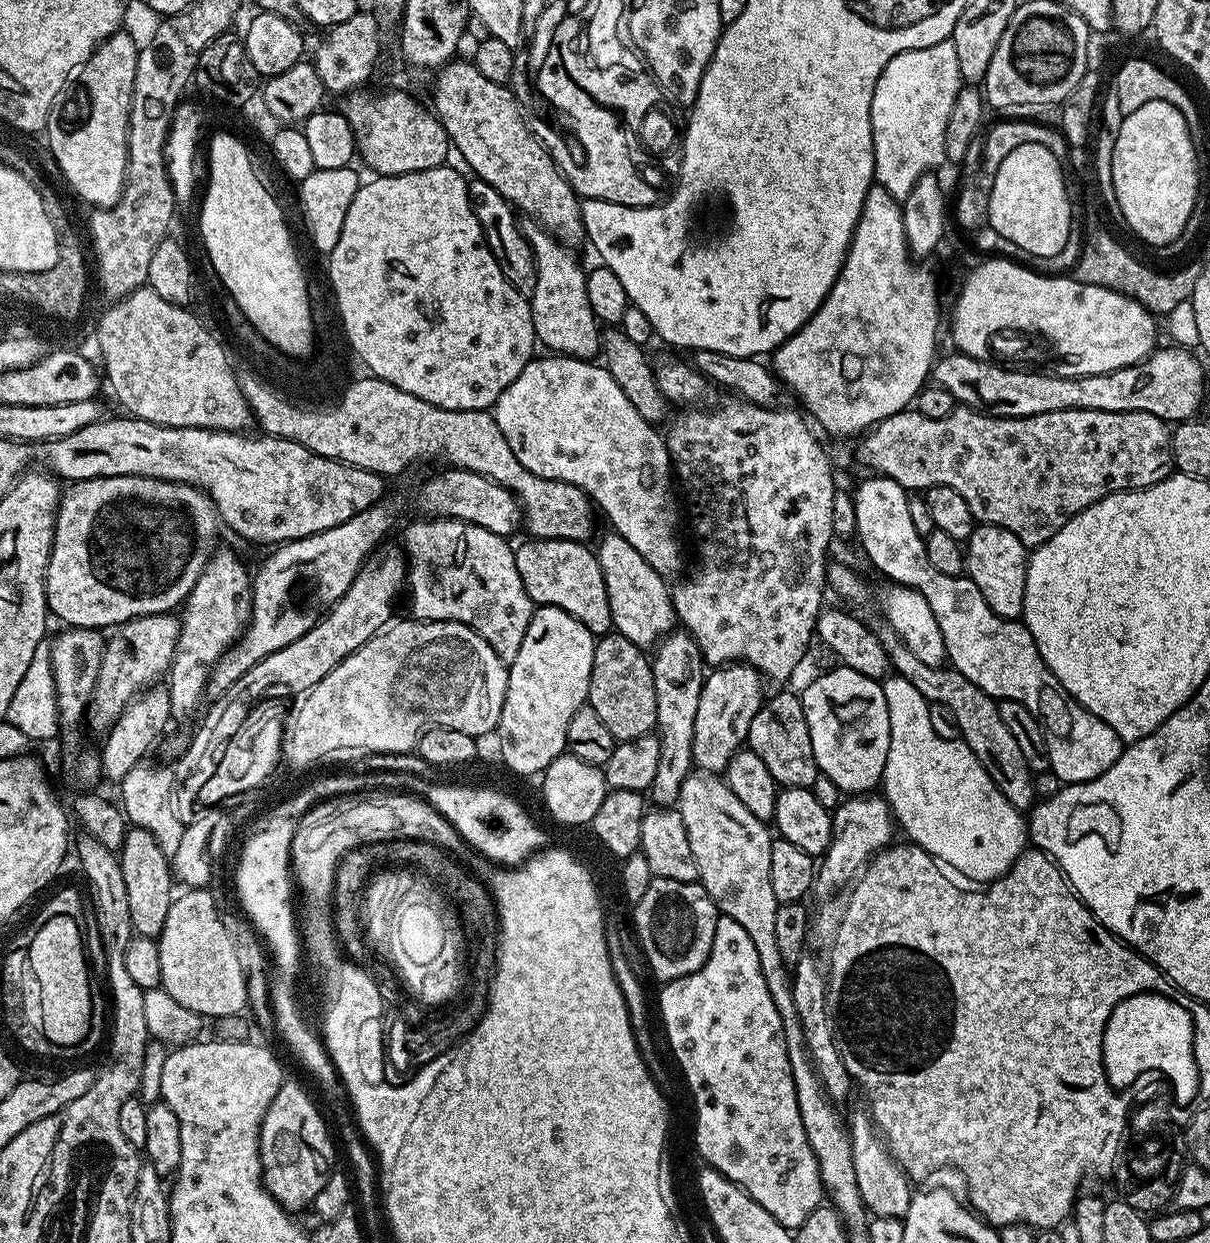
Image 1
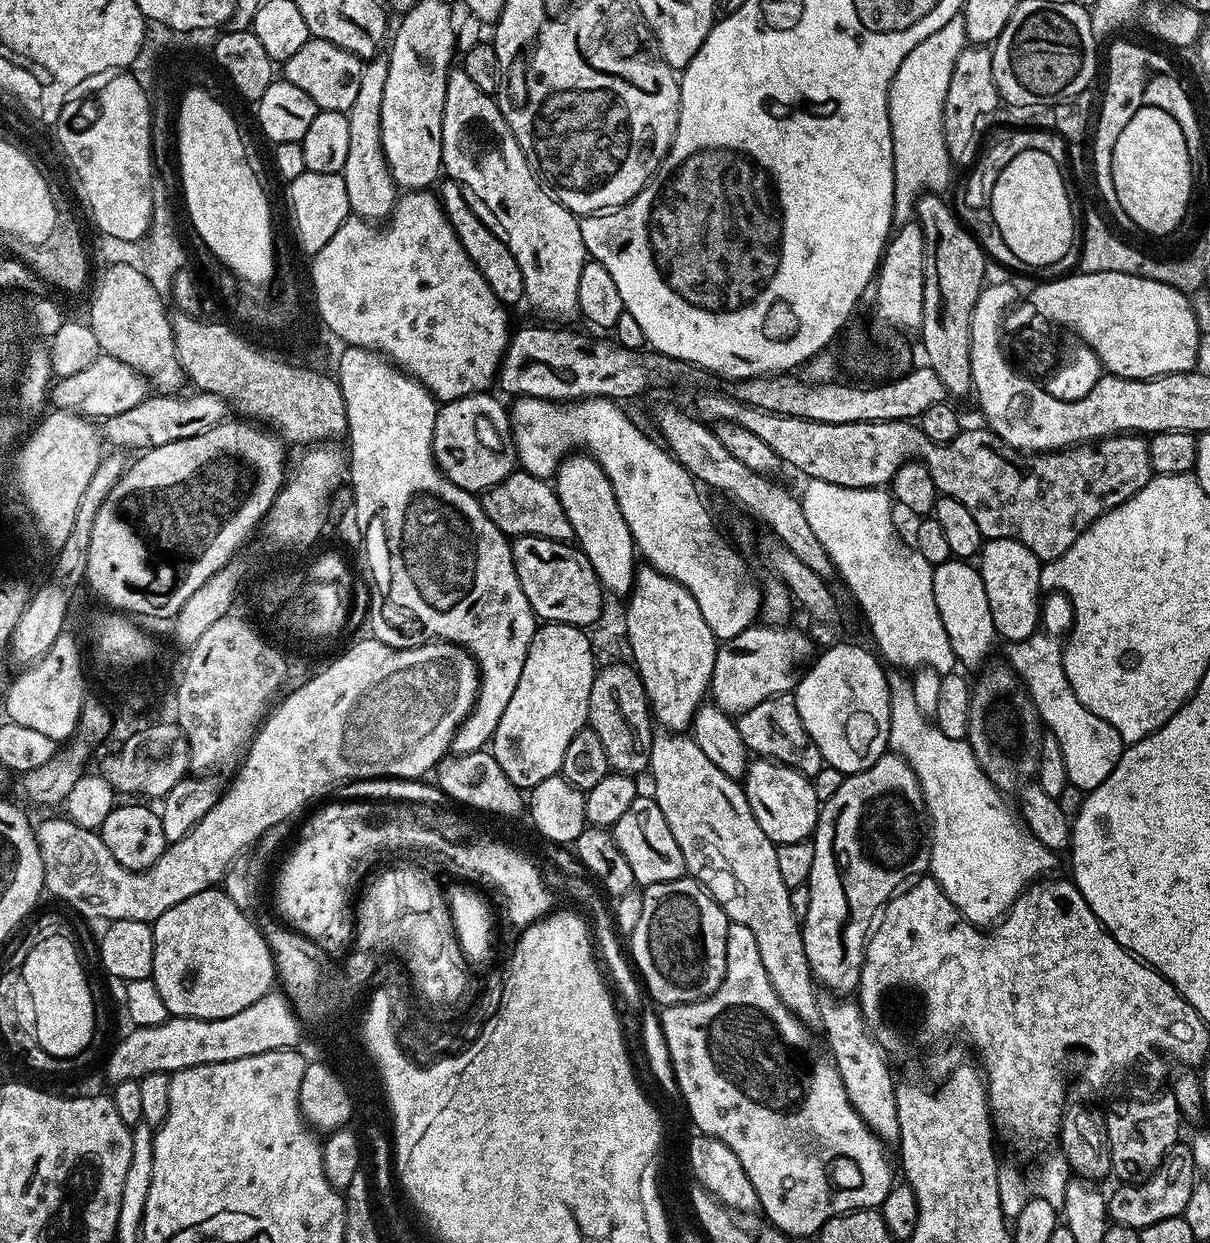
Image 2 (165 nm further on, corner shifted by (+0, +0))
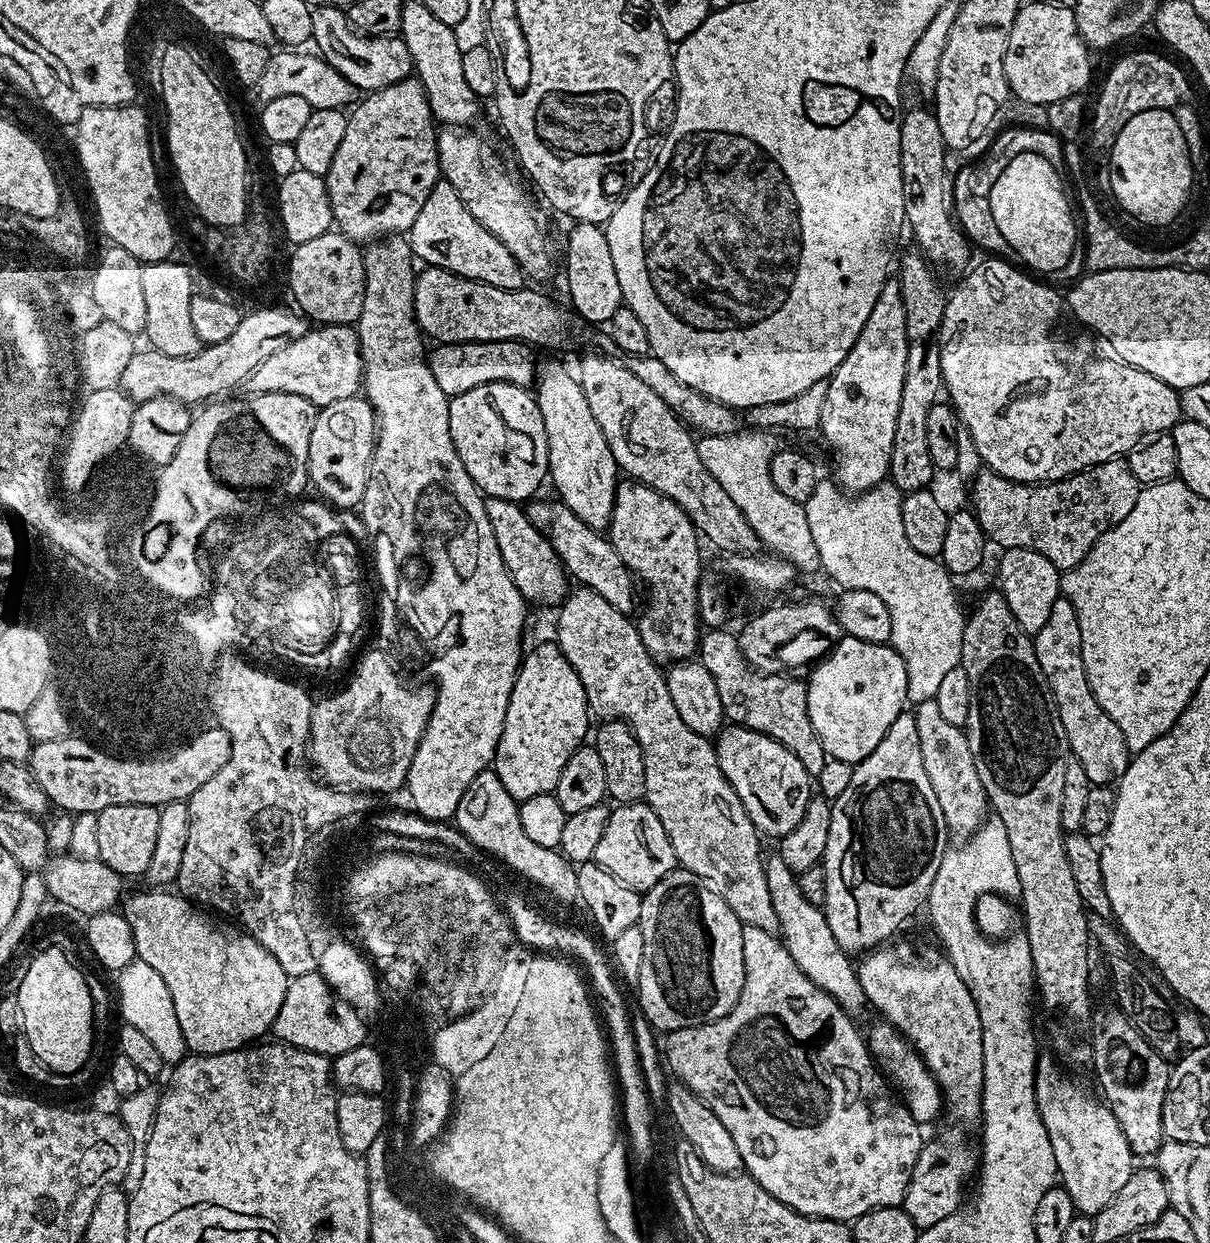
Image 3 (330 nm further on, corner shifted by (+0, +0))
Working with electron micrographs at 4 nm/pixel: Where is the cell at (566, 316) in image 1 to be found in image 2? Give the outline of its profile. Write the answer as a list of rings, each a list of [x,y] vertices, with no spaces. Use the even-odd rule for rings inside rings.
[[[456,66],[449,71],[442,114],[443,171],[447,179],[463,184],[477,201],[480,199],[484,203],[483,211],[490,220],[492,215],[491,223],[498,229],[499,235],[503,236],[504,245],[510,250],[510,254],[514,254],[518,270],[522,270],[526,304],[544,316],[575,317],[578,312],[578,278],[582,278],[582,266],[589,259],[582,242],[580,220],[569,208],[562,206],[538,179],[530,157],[524,153],[518,138],[512,133],[512,127],[508,125],[505,109],[500,109],[492,100],[495,99],[489,93],[478,90],[478,86],[474,86],[474,82],[466,78],[463,67]]]

